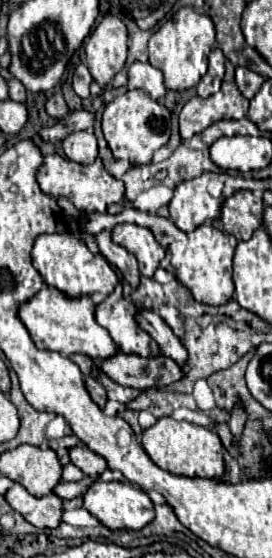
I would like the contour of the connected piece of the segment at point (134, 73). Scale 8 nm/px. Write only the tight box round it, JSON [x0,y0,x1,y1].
[128,63,166,101]

